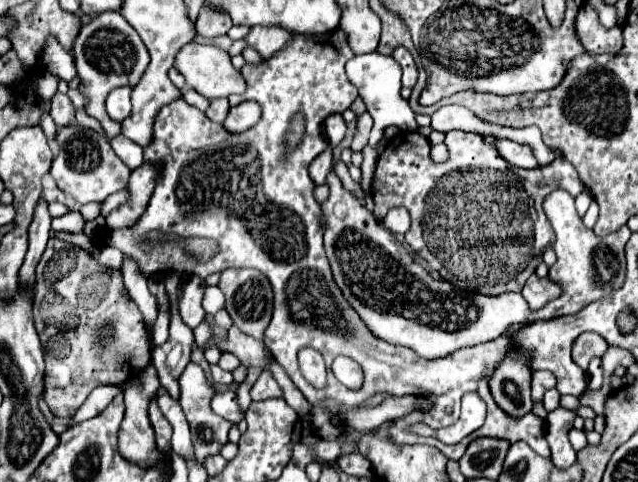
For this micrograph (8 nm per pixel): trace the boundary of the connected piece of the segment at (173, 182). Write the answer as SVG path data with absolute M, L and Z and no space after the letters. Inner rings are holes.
M335 28L323 36L315 34L311 38L311 44L305 42L305 46L303 34L291 36L293 38L271 58L265 58L259 64L247 62L241 68L247 90L239 98L231 96L229 104L234 107L244 101L255 100L261 106L261 120L251 130L235 136L223 136L221 140L195 140L195 108L189 108L187 112L183 112L183 116L175 114L171 116L171 120L167 116L167 106L161 108L155 118L153 142L143 150L145 162L151 160L159 166L159 178L151 202L133 228L113 230L111 238L101 238L99 244L111 244L124 255L137 260L145 276L171 270L207 278L209 274L217 274L229 268L261 270L269 278L275 292L275 312L271 324L265 330L263 342L309 402L335 398L345 406L355 408L375 392L389 392L391 396L429 396L435 400L435 408L431 412L413 412L393 422L393 442L429 444L439 448L447 458L459 460L471 440L479 436L489 436L507 440L511 444L523 440L539 456L551 460L551 452L545 440L544 420L532 412L520 420L503 414L503 410L495 404L489 392L487 380L507 352L507 338L497 338L485 344L477 344L473 348L461 348L445 358L425 360L409 348L391 346L383 340L377 340L339 292L323 250L323 216L321 206L311 194L315 184L309 178L307 168L311 160L329 146L323 134L323 120L331 114L345 112L359 96L355 86L351 86L345 76L345 64L355 54L351 52L347 34L341 28ZM295 114L303 114L305 132L295 150L287 154L289 118L293 120ZM235 152L251 152L255 154L255 160L235 162ZM153 230L179 238L215 240L219 244L219 250L211 260L198 262L172 241L150 247L147 235ZM303 346L313 346L323 354L327 364L325 390L315 390L315 386L311 386L299 372L297 352ZM339 354L357 360L363 368L365 380L359 390L351 390L339 384L331 374L331 362ZM467 392L477 392L485 400L487 420L479 430L463 438L459 444L447 446L437 438L425 438L409 432L409 426L415 424L427 424L429 428L445 428L455 424L459 418L461 398Z

